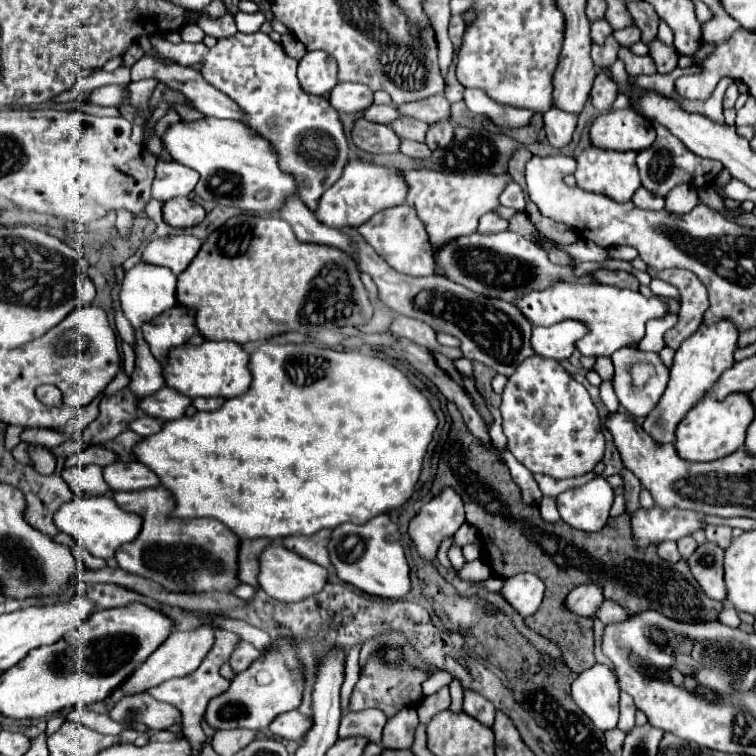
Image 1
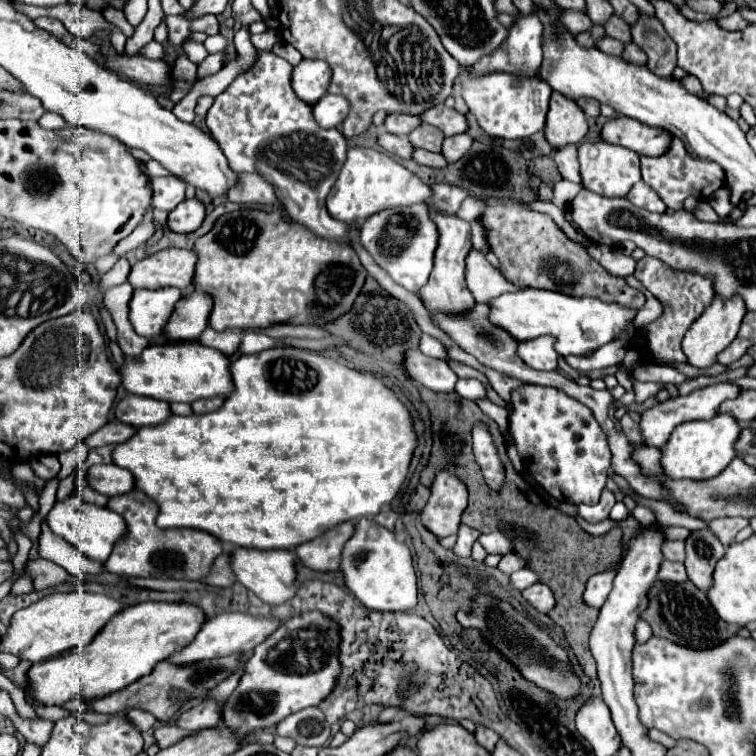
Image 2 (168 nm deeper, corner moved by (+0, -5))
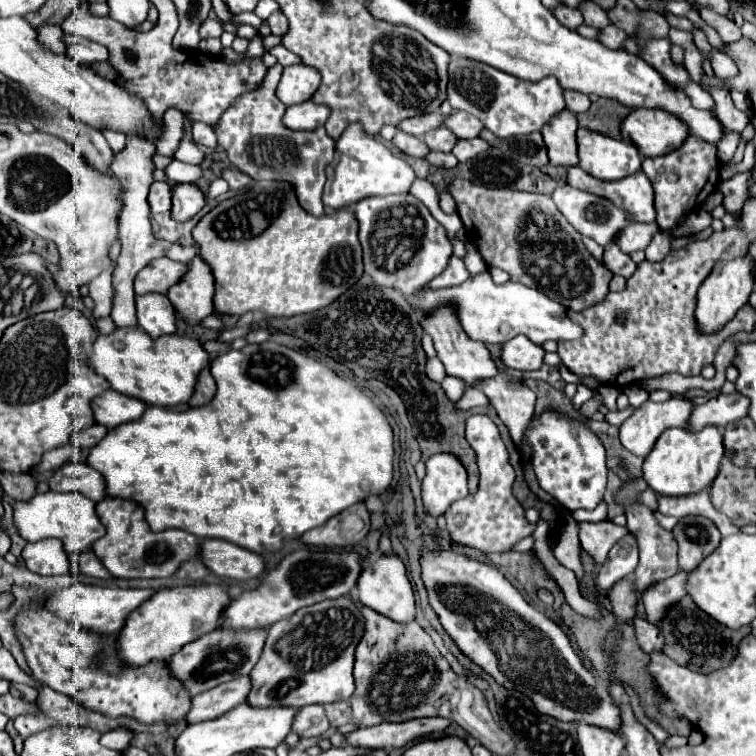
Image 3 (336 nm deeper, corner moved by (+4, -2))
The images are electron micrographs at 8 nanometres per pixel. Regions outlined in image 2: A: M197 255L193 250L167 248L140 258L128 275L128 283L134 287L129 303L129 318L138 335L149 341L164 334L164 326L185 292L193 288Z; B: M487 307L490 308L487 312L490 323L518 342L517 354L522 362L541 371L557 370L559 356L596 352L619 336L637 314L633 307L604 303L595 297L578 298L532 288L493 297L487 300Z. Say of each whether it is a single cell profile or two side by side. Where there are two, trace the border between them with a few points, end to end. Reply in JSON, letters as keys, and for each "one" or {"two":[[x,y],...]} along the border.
{"A":{"two":[[134,290],[136,288],[156,289],[172,286],[178,288],[183,293]]},"B":{"two":[[518,342],[541,334],[549,335],[554,340],[553,349],[558,356]]}}

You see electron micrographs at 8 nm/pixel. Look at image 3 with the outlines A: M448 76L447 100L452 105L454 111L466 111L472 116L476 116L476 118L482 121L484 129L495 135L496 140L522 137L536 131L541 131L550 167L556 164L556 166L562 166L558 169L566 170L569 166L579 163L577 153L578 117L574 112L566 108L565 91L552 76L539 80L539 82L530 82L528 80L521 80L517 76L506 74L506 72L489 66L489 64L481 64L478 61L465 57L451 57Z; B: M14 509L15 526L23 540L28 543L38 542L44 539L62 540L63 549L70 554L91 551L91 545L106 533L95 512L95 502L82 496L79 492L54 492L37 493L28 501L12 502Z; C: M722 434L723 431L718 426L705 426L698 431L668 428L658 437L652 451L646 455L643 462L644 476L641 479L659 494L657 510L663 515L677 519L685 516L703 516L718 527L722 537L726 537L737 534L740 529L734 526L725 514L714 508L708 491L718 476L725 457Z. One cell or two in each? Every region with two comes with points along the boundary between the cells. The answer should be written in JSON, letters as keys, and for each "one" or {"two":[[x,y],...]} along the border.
{"A":{"two":[[565,108],[558,111],[541,130]]},"B":"one","C":{"two":[[707,490],[700,490],[692,494],[659,495]]}}

